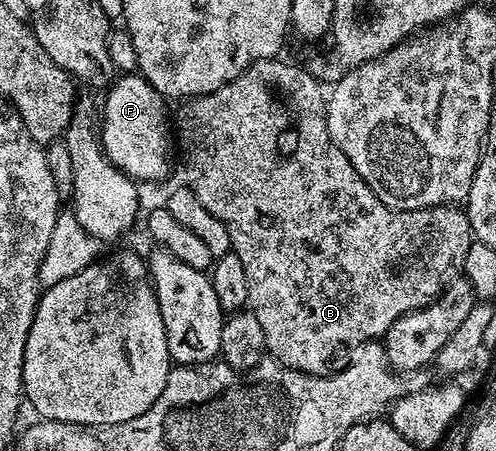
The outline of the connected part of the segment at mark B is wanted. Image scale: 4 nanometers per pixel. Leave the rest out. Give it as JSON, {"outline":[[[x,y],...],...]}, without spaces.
{"outline":[[[272,59],[258,61],[250,65],[237,79],[225,83],[225,87],[217,87],[217,91],[209,91],[200,97],[189,97],[182,102],[179,110],[174,110],[173,137],[177,142],[177,153],[183,156],[183,173],[187,176],[186,188],[197,195],[197,200],[209,210],[216,219],[225,223],[225,231],[229,231],[231,252],[241,259],[245,266],[245,279],[249,283],[247,305],[249,312],[261,323],[264,332],[266,352],[281,362],[285,367],[296,369],[309,375],[328,377],[343,368],[352,347],[364,345],[367,341],[386,338],[389,327],[401,319],[401,315],[423,309],[432,305],[435,298],[443,292],[448,280],[447,272],[451,264],[462,262],[469,251],[473,240],[471,224],[466,212],[455,205],[434,205],[424,209],[391,209],[357,175],[353,163],[333,143],[327,126],[327,102],[325,89],[313,74],[299,65],[290,65],[287,61]]]}

